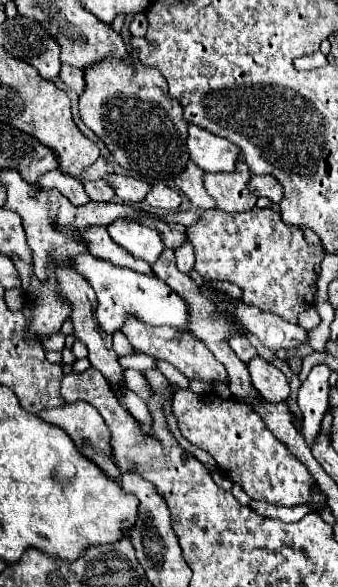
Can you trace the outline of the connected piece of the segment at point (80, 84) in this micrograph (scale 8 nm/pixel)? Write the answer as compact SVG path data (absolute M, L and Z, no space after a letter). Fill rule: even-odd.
M62 65L62 71L60 71L60 79L76 93L84 93L84 71L82 69L76 69L72 65Z

